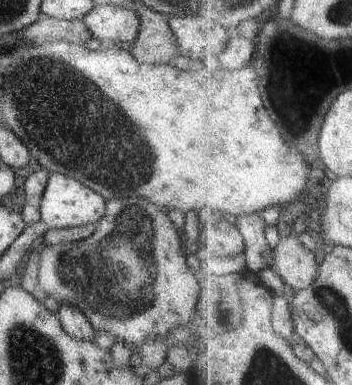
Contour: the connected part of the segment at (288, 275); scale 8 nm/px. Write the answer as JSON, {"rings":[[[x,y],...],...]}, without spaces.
{"rings":[[[298,235],[280,239],[273,253],[274,271],[292,293],[308,289],[318,277],[320,266],[314,252],[298,241]]]}

